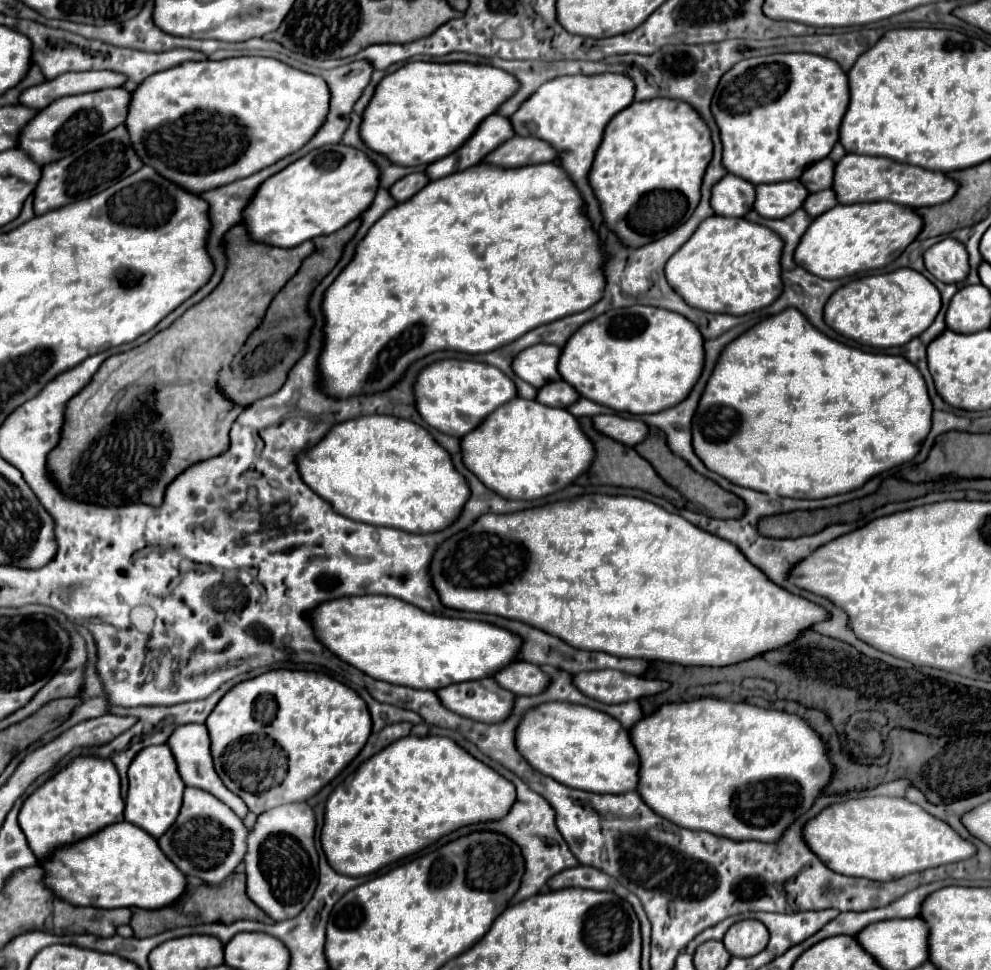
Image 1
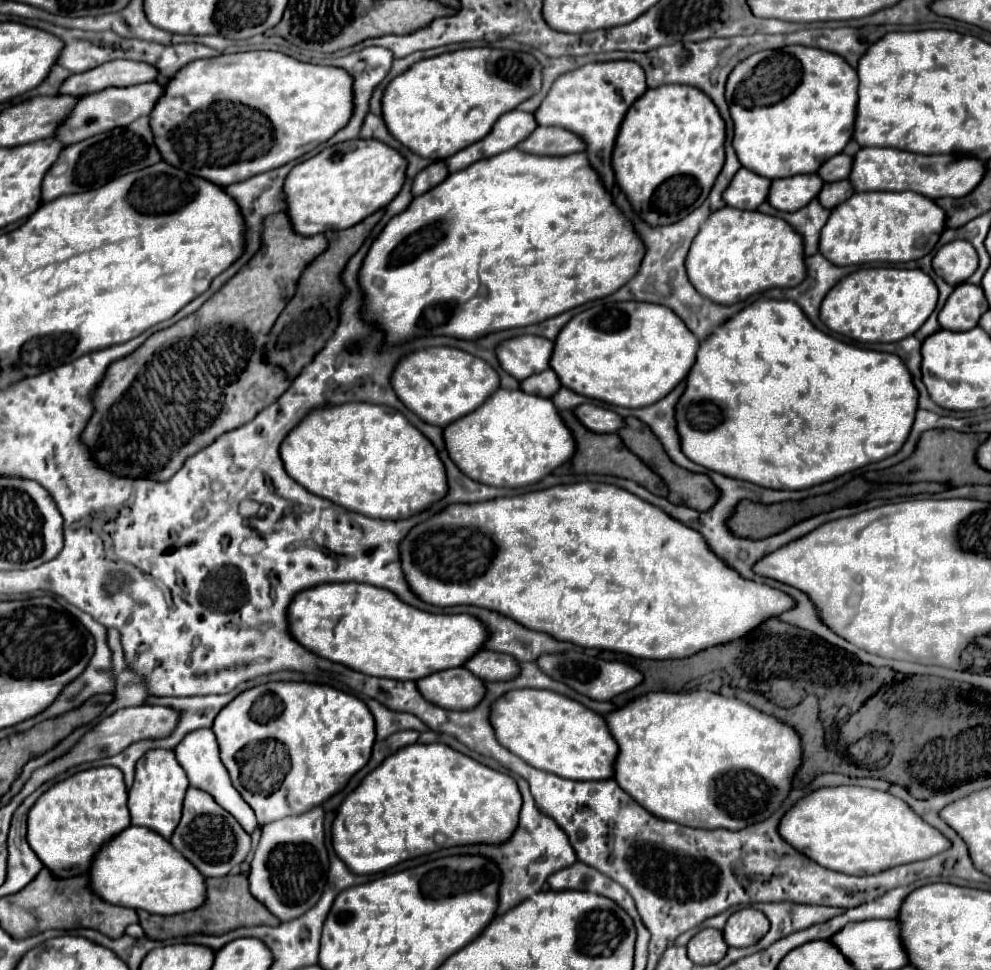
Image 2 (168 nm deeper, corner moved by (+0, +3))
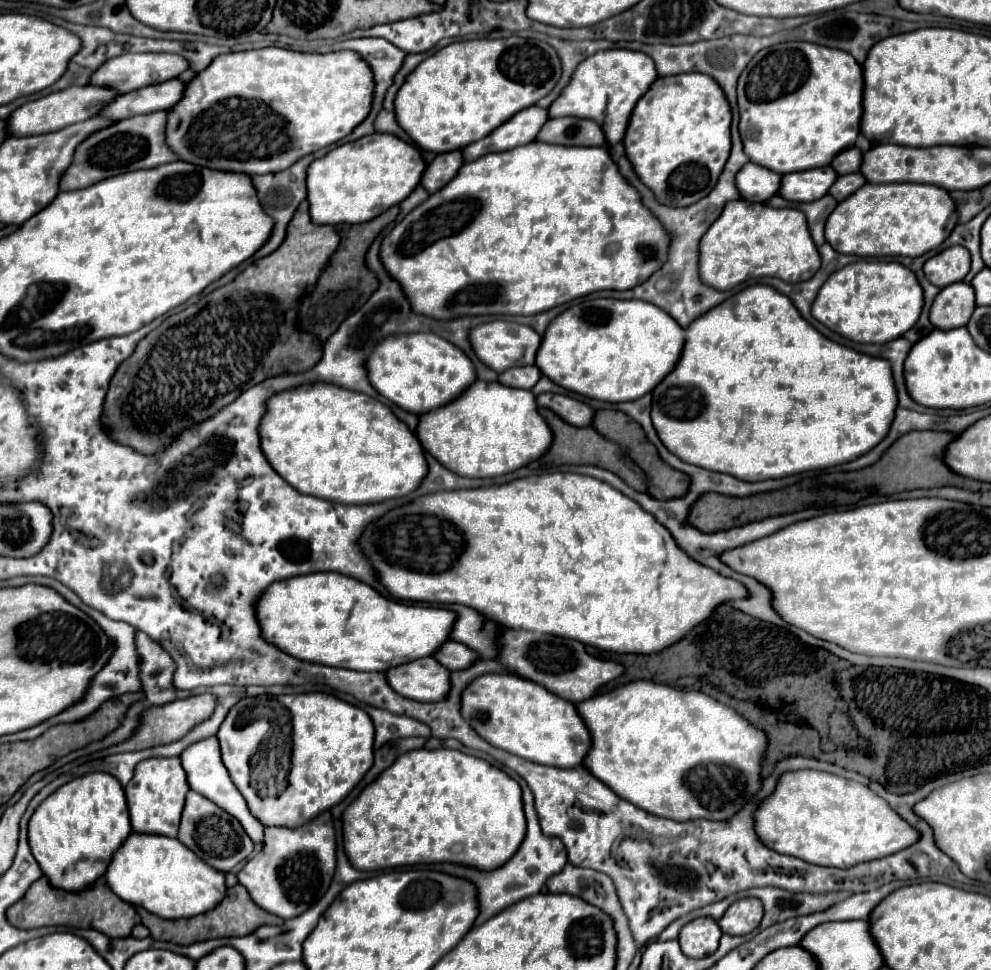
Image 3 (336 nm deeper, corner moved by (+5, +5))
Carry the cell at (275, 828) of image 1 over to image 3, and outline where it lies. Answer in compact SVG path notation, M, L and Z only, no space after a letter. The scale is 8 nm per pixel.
M331 813L317 815L305 825L299 827L265 827L263 849L247 861L247 865L237 873L237 879L249 891L251 899L265 911L291 919L301 915L305 909L315 905L335 869L335 829Z

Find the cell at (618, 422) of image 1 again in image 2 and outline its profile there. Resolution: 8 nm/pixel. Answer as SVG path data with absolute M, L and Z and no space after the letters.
M590 403L574 407L574 415L586 429L594 433L616 433L624 425L618 413L598 405L590 405Z

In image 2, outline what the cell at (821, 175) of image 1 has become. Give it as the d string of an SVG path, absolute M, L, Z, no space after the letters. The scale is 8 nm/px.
M840 153L840 155L828 159L828 161L822 165L820 171L818 171L818 175L822 175L822 179L824 179L826 183L832 183L832 181L848 179L850 167L852 167L852 157Z

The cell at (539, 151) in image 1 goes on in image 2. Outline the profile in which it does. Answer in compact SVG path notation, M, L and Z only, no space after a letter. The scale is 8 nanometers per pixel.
M538 127L528 139L518 145L520 151L536 155L570 155L586 149L586 143L562 127Z

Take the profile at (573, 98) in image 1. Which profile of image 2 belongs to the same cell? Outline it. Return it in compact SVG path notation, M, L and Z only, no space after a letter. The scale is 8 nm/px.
M602 61L602 63L588 63L578 67L570 73L564 73L556 79L550 93L542 101L540 109L534 113L538 125L556 125L564 127L576 135L580 135L588 149L588 157L592 167L600 173L606 189L614 185L614 169L612 169L612 149L620 131L620 123L630 109L630 105L644 95L648 89L646 73L642 65L632 61Z

